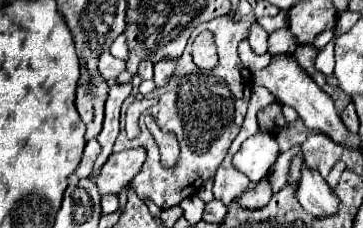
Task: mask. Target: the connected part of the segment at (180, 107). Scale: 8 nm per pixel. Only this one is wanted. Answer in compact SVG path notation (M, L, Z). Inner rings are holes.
M221 16L211 22L199 24L191 32L189 44L187 44L183 56L179 58L171 80L163 88L155 88L155 92L145 96L145 98L159 98L159 102L155 104L157 124L161 126L161 130L173 132L179 140L181 152L179 152L179 160L175 166L165 168L161 164L159 148L144 124L141 125L142 131L139 138L135 138L135 140L128 140L125 129L120 130L113 152L129 148L147 148L145 150L147 160L145 160L141 172L131 182L131 186L135 186L135 190L141 198L151 198L161 210L181 204L181 200L193 196L207 178L213 178L219 164L223 162L231 142L235 140L235 136L241 130L241 124L243 124L245 112L247 112L249 94L251 94L251 74L249 74L249 70L243 68L237 47L241 40L245 40L249 36L251 24L253 24L253 20L235 22L231 20L231 16ZM203 30L209 30L217 44L219 64L213 70L201 70L191 60L191 44L193 44L195 36L201 34Z

